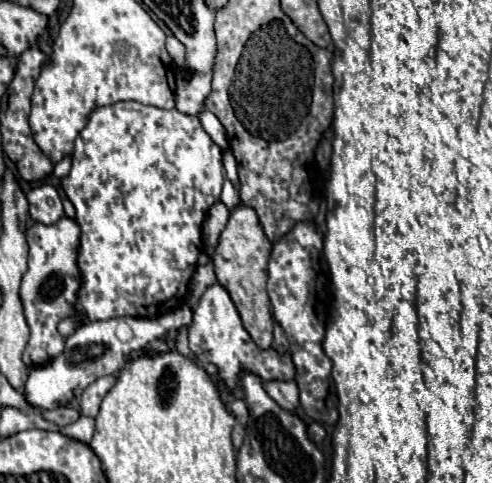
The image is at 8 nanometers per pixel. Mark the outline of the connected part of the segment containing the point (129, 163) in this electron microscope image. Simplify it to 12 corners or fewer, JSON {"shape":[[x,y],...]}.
{"shape":[[95,108],[61,180],[85,320],[187,298],[221,148]]}

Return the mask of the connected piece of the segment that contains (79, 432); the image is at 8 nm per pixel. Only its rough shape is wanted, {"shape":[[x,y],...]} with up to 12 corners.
{"shape":[[81,416],[69,428],[69,436],[89,442],[93,436],[93,418]]}

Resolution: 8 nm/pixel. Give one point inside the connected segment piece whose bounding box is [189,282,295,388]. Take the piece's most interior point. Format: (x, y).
(216, 334)

